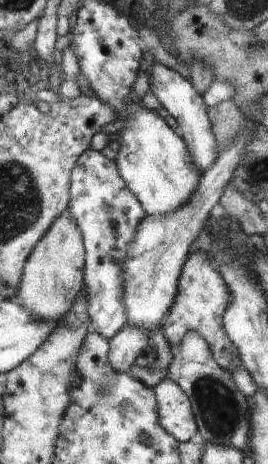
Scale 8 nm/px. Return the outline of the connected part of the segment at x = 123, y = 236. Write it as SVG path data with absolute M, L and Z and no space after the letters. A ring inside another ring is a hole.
M94 149L85 152L72 170L70 196L67 214L80 226L84 249L87 251L84 288L88 295L88 313L91 315L88 332L96 331L111 340L128 324L129 314L124 299L124 267L129 248L137 237L147 212L121 176L116 162Z

